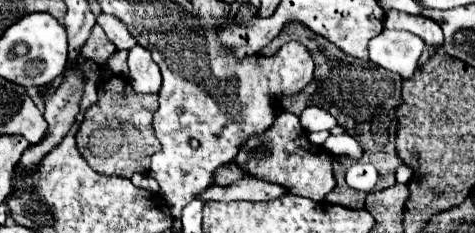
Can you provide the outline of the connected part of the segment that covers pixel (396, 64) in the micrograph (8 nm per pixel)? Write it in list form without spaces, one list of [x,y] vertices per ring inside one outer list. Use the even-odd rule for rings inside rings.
[[[384,29],[368,43],[370,61],[388,71],[398,73],[402,79],[414,75],[422,51],[424,51],[424,41],[408,31]],[[382,49],[386,49],[386,53]]]

